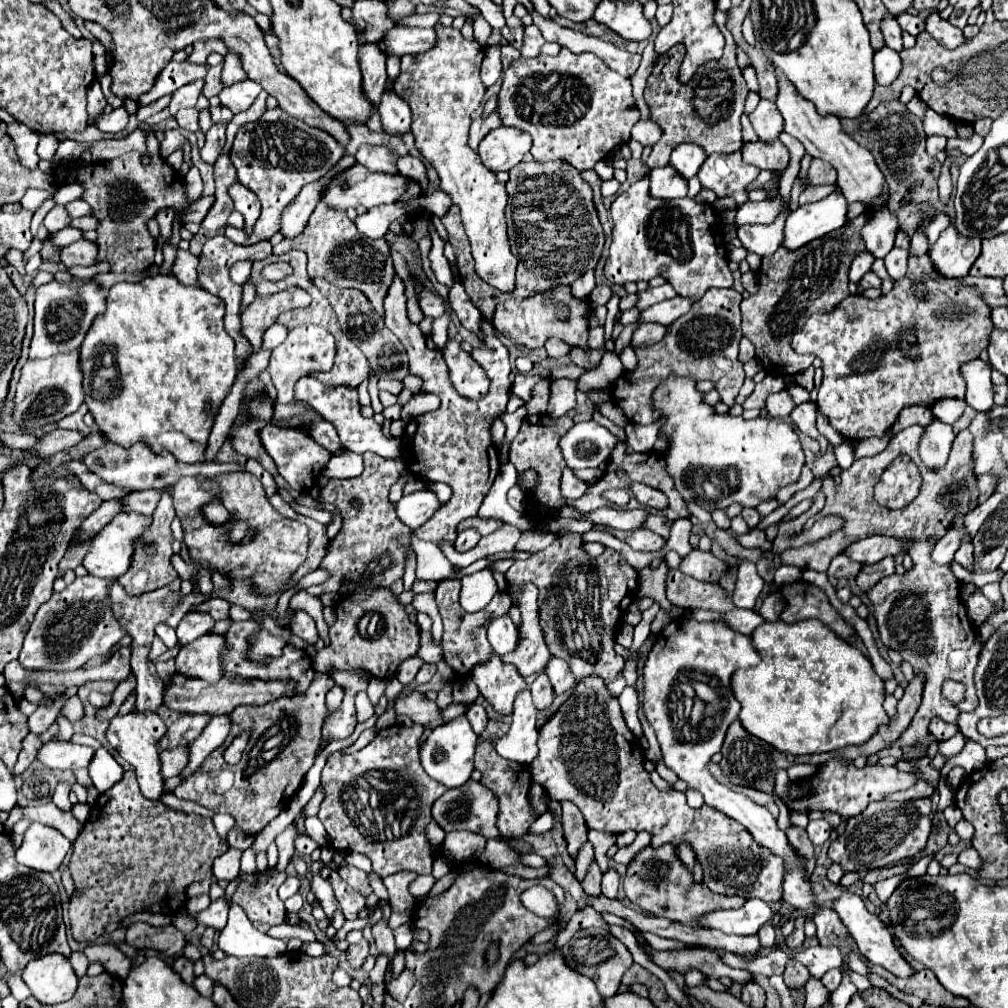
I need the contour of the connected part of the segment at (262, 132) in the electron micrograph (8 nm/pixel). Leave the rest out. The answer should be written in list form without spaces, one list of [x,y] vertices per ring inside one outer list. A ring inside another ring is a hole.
[[[279,107],[267,109],[257,121],[243,125],[235,135],[229,157],[237,169],[237,181],[259,197],[261,217],[255,223],[255,231],[251,237],[235,227],[227,227],[225,235],[237,245],[255,245],[263,239],[271,239],[281,229],[283,209],[297,197],[301,187],[329,173],[333,165],[343,157],[343,153],[343,145],[339,145],[327,131],[293,119]]]

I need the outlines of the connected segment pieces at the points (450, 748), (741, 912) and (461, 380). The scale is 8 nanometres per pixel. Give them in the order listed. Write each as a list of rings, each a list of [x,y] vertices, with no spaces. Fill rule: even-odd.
[[[465,717],[453,719],[447,725],[441,725],[431,731],[431,737],[427,743],[421,747],[421,765],[425,773],[445,785],[447,789],[451,787],[461,787],[469,781],[473,773],[473,755],[475,755],[475,733]]]
[[[749,899],[735,911],[711,911],[703,915],[697,925],[707,929],[719,929],[733,935],[755,935],[771,919],[771,909],[761,899]]]
[[[449,339],[445,351],[441,353],[449,367],[451,381],[461,395],[471,399],[481,399],[487,395],[489,379],[485,377],[485,371],[471,359],[469,353],[461,349],[461,345],[455,339]]]

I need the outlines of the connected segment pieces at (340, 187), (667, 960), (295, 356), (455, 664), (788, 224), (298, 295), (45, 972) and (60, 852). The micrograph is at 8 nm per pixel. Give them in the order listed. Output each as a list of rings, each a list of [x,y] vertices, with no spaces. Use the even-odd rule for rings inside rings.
[[[353,165],[347,171],[339,173],[331,183],[329,189],[323,195],[323,201],[329,203],[335,209],[349,209],[349,207],[363,207],[363,209],[371,209],[383,203],[395,203],[401,199],[401,195],[407,191],[407,185],[415,181],[415,179],[407,179],[401,175],[391,175],[391,173],[371,173],[369,169],[365,169],[363,165]]]
[[[647,945],[647,955],[655,965],[663,967],[665,971],[675,969],[677,973],[685,975],[689,969],[697,969],[697,971],[705,973],[707,977],[715,977],[715,979],[729,977],[729,979],[739,981],[739,983],[751,981],[749,971],[725,965],[719,959],[719,955],[715,951],[709,951],[709,949],[699,949],[699,947],[687,949],[685,947],[685,949],[673,949],[673,951],[657,951],[657,949],[651,949]]]
[[[301,325],[297,329],[291,329],[287,339],[273,349],[271,361],[269,361],[269,375],[271,381],[277,389],[277,401],[279,403],[289,403],[295,397],[295,383],[305,377],[311,375],[313,371],[331,371],[333,367],[333,359],[335,359],[335,339],[331,337],[331,333],[319,325]]]
[[[459,579],[441,581],[439,587],[435,589],[435,601],[437,601],[439,613],[443,617],[443,661],[455,671],[457,677],[467,677],[475,665],[481,665],[487,659],[491,659],[493,649],[487,641],[487,625],[495,617],[509,615],[509,609],[513,603],[511,603],[511,597],[507,593],[497,593],[483,611],[467,613],[459,605],[459,589],[461,589]]]
[[[841,191],[825,197],[823,201],[797,207],[785,221],[783,247],[795,251],[813,239],[819,239],[847,223],[847,201]]]
[[[291,287],[267,297],[257,297],[247,309],[241,307],[241,333],[251,343],[251,353],[257,353],[263,343],[263,333],[277,321],[285,309],[305,307],[311,297],[299,289]]]
[[[43,955],[29,961],[21,975],[37,1001],[45,1005],[69,1001],[77,989],[77,975],[63,955]]]
[[[33,823],[25,833],[23,845],[17,849],[17,861],[31,869],[53,873],[59,869],[69,847],[71,841],[63,837],[57,829]]]

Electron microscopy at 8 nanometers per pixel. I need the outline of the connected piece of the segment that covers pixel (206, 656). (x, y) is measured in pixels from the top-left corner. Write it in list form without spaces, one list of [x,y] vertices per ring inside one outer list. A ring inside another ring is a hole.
[[[205,635],[195,639],[189,645],[183,645],[175,657],[177,673],[191,679],[203,679],[215,683],[221,679],[221,661],[219,651],[223,647],[221,635]]]

